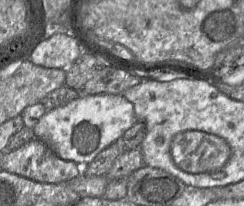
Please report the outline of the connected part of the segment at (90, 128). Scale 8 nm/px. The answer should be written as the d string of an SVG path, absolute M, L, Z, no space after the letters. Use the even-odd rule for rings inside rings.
M96 94L80 96L62 107L48 109L33 130L36 139L49 146L59 158L86 166L136 121L133 104L123 94Z

